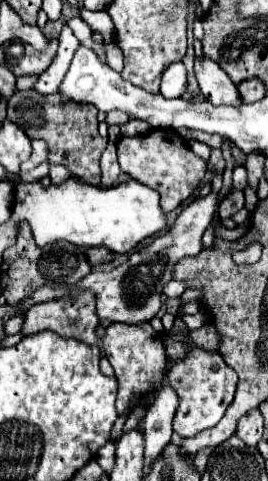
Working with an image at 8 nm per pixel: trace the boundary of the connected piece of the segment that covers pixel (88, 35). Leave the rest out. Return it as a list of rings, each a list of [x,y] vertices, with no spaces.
[[[72,17],[72,19],[68,19],[66,25],[74,31],[74,35],[80,39],[82,45],[94,49],[96,55],[100,57],[100,61],[104,61],[104,49],[102,49],[104,43],[94,43],[94,41],[92,41],[92,31],[90,31],[90,27],[88,27],[80,17]]]

